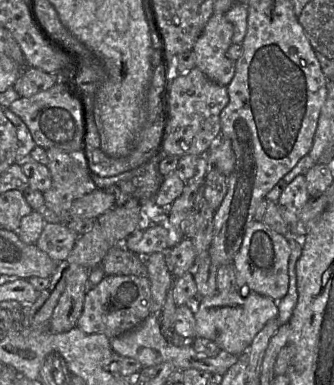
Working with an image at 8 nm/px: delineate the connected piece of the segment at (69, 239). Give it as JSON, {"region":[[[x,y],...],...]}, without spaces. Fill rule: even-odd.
{"region":[[[47,223],[36,242],[36,246],[55,262],[67,259],[80,235],[66,224]]]}

